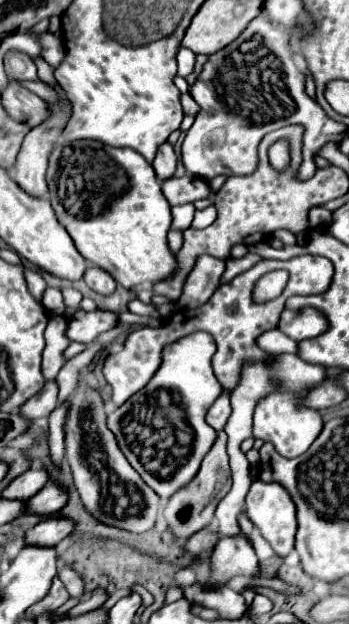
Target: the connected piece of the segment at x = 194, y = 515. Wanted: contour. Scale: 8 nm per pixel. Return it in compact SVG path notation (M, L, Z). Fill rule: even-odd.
M218 432L210 452L204 456L202 460L202 466L198 470L198 474L184 486L180 488L178 492L172 494L166 510L164 510L164 516L168 520L168 526L170 530L178 536L178 542L184 544L186 538L190 538L194 532L210 526L210 520L214 516L214 510L218 506L218 502L230 492L232 488L232 472L228 468L228 454L226 454L226 432Z

